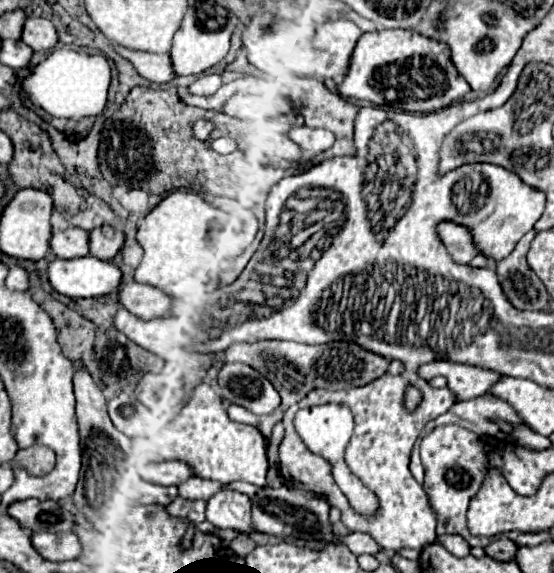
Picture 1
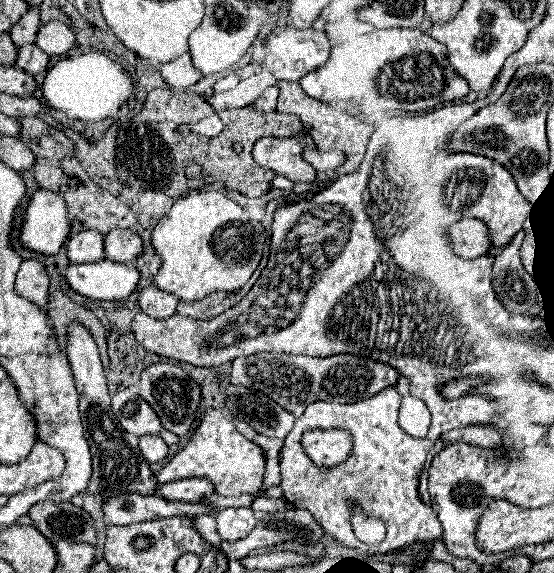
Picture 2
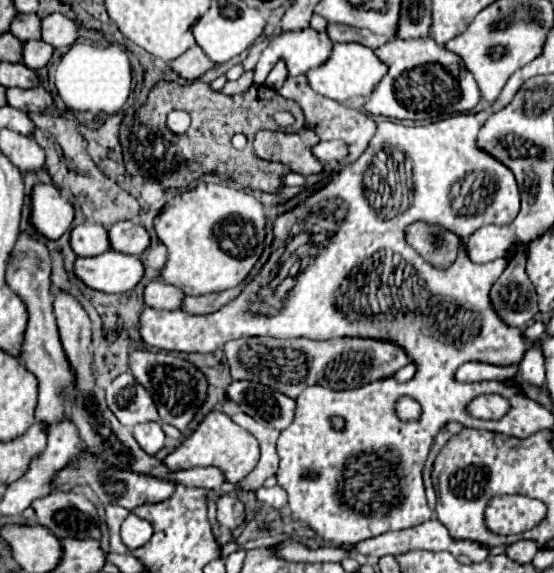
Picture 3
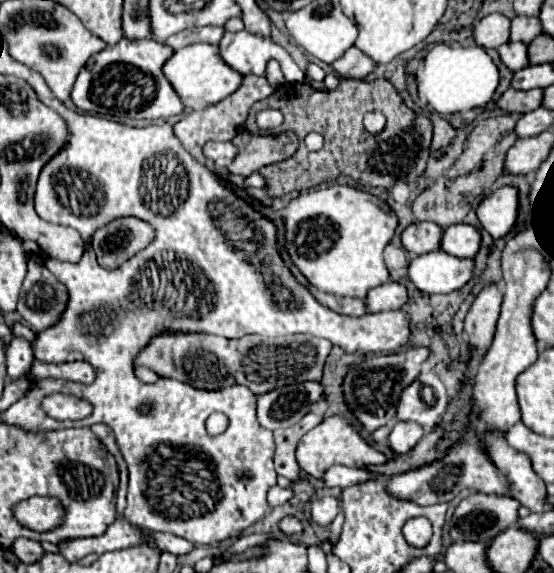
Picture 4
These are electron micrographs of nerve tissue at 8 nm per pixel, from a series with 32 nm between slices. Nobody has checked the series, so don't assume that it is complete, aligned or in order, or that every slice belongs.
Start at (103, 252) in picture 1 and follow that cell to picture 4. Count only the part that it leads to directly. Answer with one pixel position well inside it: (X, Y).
(421, 238)

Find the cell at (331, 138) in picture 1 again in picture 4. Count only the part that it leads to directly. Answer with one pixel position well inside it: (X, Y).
(213, 151)

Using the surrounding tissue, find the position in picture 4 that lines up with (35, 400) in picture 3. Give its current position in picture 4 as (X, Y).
(518, 400)

